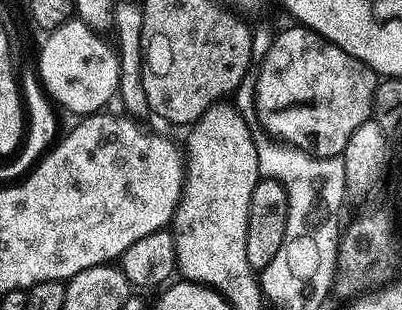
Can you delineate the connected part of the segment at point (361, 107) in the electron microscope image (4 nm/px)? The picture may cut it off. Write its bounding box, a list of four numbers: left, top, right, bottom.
[257,24,379,158]

